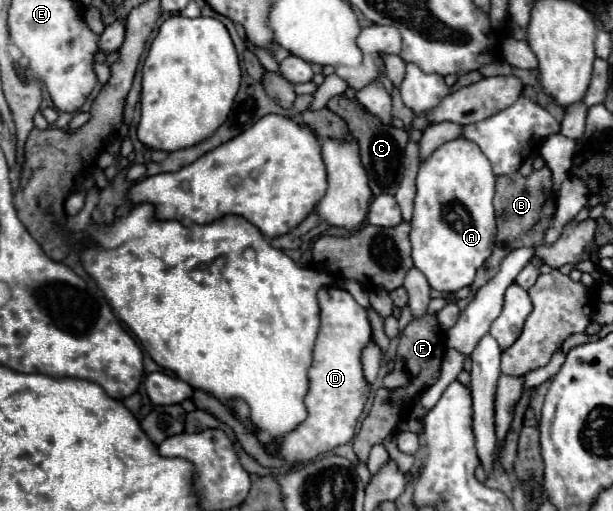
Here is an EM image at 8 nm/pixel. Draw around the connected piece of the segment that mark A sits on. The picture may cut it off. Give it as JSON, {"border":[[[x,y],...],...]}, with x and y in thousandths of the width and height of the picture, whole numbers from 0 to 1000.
{"border":[[[739,272],[687,319],[667,464],[677,523],[697,542],[703,566],[742,573],[768,558],[778,526],[801,503],[811,464],[804,386],[808,346],[798,311],[772,276]]]}

